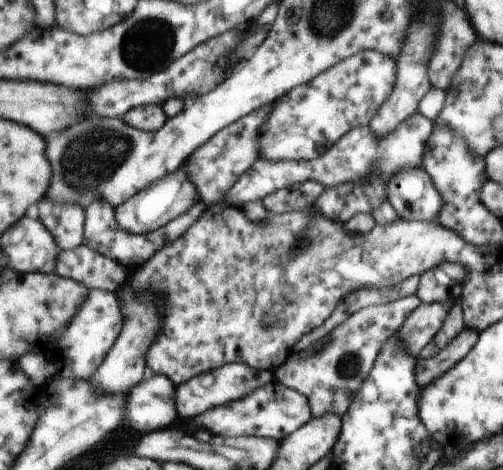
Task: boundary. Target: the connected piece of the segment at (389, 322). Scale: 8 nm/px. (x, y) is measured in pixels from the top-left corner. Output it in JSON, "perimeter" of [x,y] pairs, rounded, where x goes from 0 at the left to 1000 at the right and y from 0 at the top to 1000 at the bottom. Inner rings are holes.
{"perimeter":[[[823,626],[767,643],[767,647],[718,655],[658,702],[646,717],[648,728],[636,749],[628,749],[624,757],[592,762],[592,766],[577,760],[545,791],[547,804],[557,817],[612,847],[620,887],[638,887],[648,879],[680,885],[692,877],[698,851],[708,847],[708,836],[720,826],[724,809],[744,783],[744,770],[763,728],[789,709],[813,668],[827,660],[835,645],[835,634]]]}

